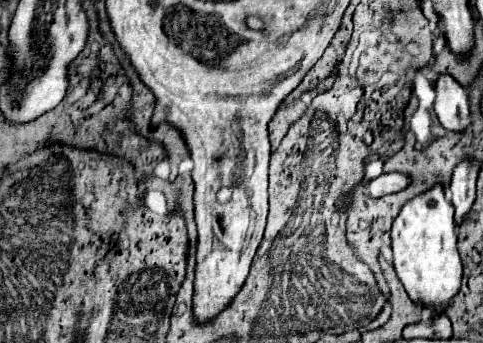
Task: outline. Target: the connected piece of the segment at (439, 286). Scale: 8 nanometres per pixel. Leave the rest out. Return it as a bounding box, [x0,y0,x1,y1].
[391,186,463,316]

